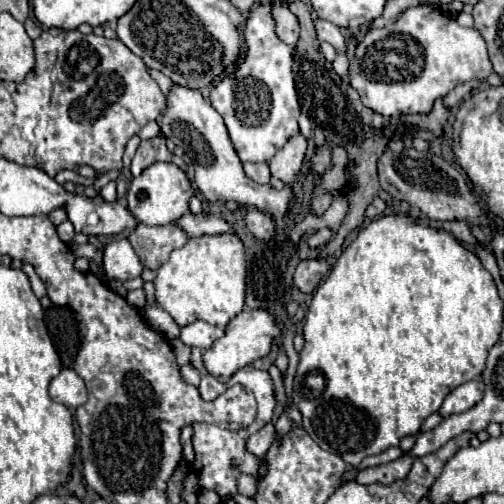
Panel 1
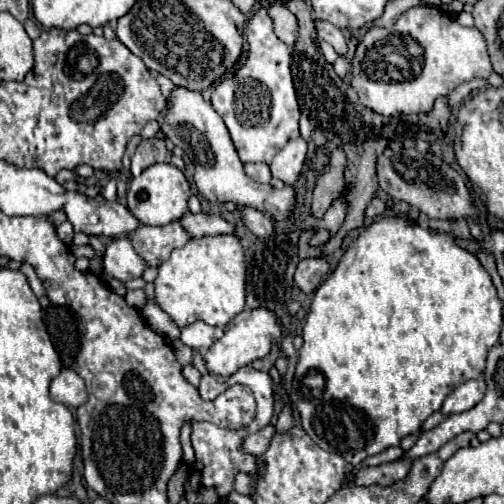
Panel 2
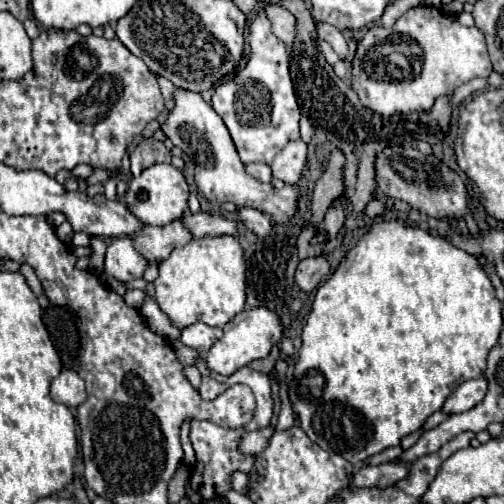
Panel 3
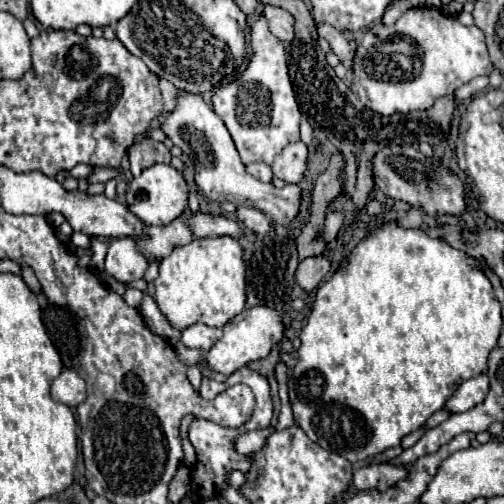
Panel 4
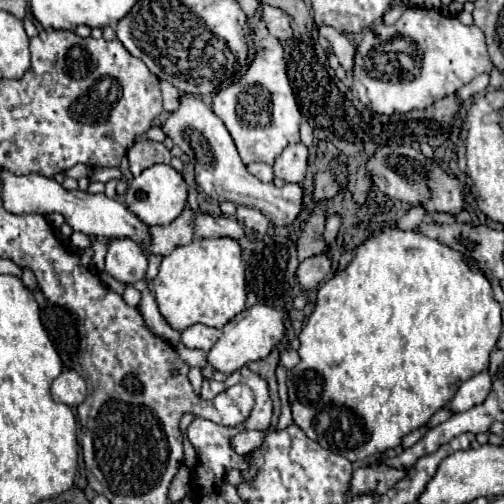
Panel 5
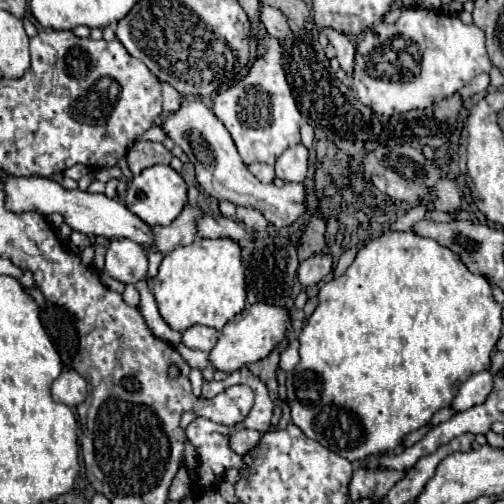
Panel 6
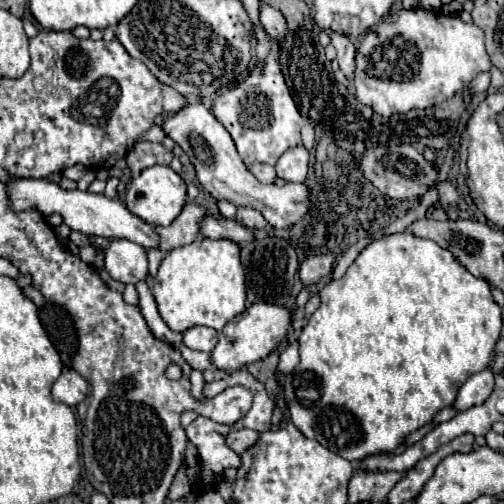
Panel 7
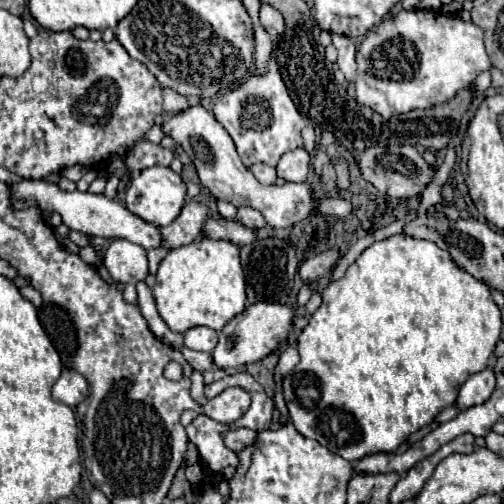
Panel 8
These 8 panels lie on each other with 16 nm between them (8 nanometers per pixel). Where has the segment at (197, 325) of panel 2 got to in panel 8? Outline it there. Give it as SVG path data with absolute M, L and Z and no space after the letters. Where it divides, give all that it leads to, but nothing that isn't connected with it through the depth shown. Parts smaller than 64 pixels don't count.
M194 326L184 332L184 346L190 350L202 350L202 352L212 352L212 348L218 342L218 334L212 328L206 326Z

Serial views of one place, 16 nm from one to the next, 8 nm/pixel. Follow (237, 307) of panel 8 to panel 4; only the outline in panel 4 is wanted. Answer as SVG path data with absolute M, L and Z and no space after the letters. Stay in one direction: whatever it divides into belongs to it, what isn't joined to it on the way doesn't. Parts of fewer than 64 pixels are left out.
M232 236L194 238L190 244L176 248L160 262L160 274L154 280L160 310L170 324L184 330L196 322L222 328L232 316L240 314L246 304L246 266L242 260L242 246Z

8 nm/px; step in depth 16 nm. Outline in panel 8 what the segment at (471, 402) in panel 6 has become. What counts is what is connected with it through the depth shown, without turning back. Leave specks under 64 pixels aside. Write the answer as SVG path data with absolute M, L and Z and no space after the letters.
M490 368L478 372L478 374L472 374L460 386L460 392L458 392L454 406L458 410L468 410L476 404L484 404L490 398L490 394L494 392L494 386L496 386L496 378L494 378L494 372Z

